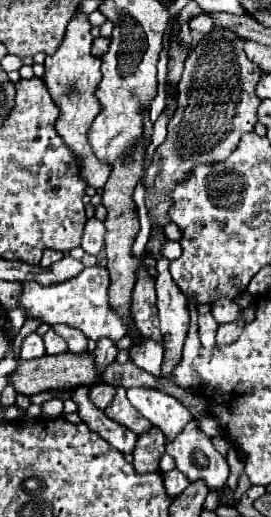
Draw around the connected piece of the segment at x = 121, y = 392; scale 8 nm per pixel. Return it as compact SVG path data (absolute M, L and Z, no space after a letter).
M118 387L116 389L116 397L114 401L108 405L108 409L104 411L110 419L116 419L118 423L122 423L124 427L128 427L130 431L134 433L144 433L152 427L152 423L148 423L148 419L144 419L132 405L130 401L126 399L126 389L124 387Z

